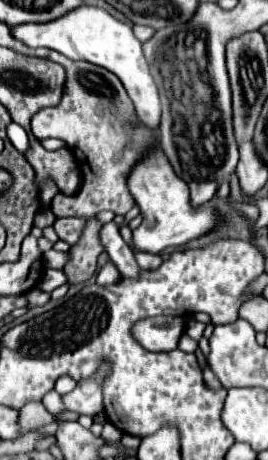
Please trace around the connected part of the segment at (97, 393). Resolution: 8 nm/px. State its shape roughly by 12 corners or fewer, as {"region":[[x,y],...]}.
{"region":[[80,380],[70,394],[62,396],[64,408],[88,416],[102,412],[102,380]]}

